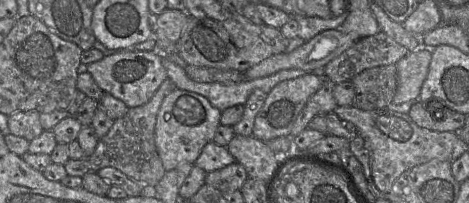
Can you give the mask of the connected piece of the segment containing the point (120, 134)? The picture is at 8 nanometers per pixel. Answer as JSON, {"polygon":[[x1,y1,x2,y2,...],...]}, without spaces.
{"polygon":[[167,78,147,103,129,108,123,116,116,119,107,134,99,139,92,155,86,158,89,172,96,173,103,167,113,167,134,180,155,186,166,173,155,144,157,114,164,98,176,88]]}

